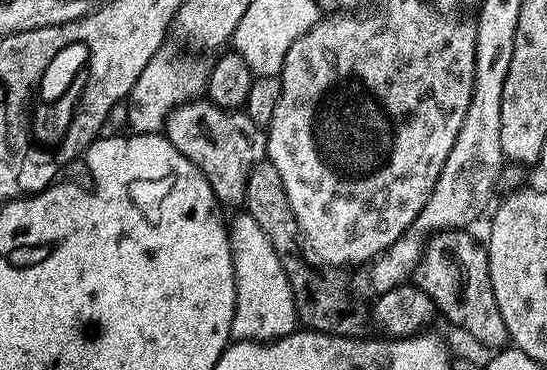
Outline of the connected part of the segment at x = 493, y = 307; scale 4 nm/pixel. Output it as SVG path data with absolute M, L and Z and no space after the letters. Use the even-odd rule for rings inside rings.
M467 229L435 232L423 248L413 279L435 303L440 316L444 315L455 327L463 327L465 334L472 335L490 349L502 349L508 346L509 336L501 309L497 309L497 297L493 297L487 249L471 233Z

